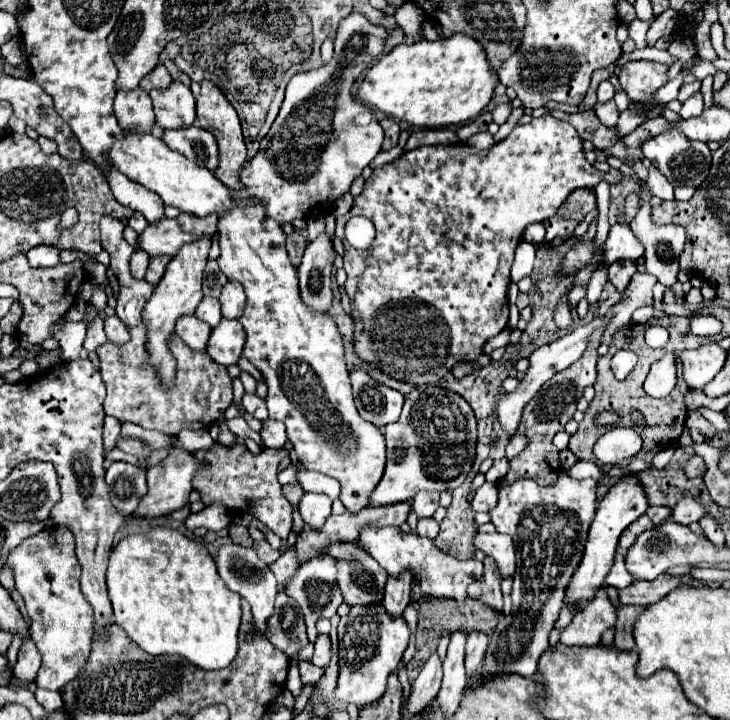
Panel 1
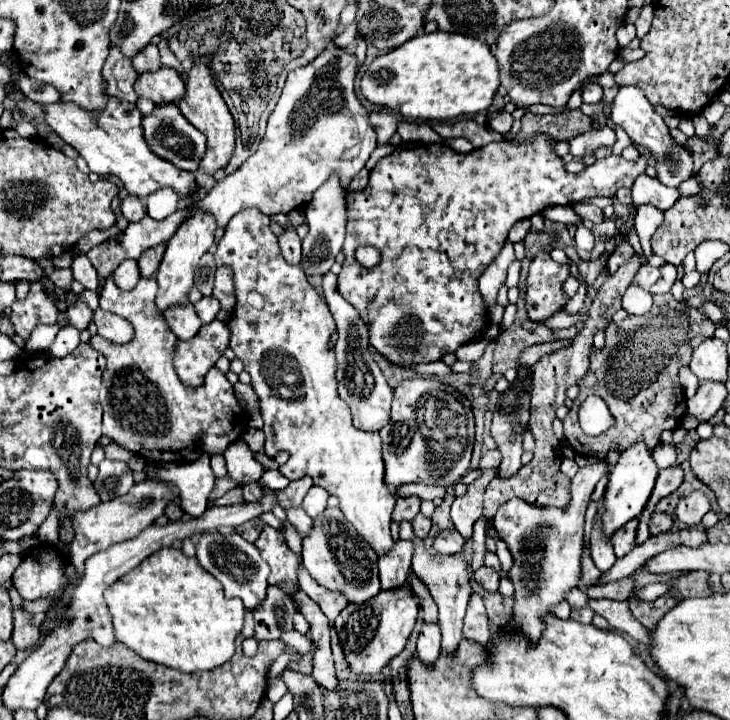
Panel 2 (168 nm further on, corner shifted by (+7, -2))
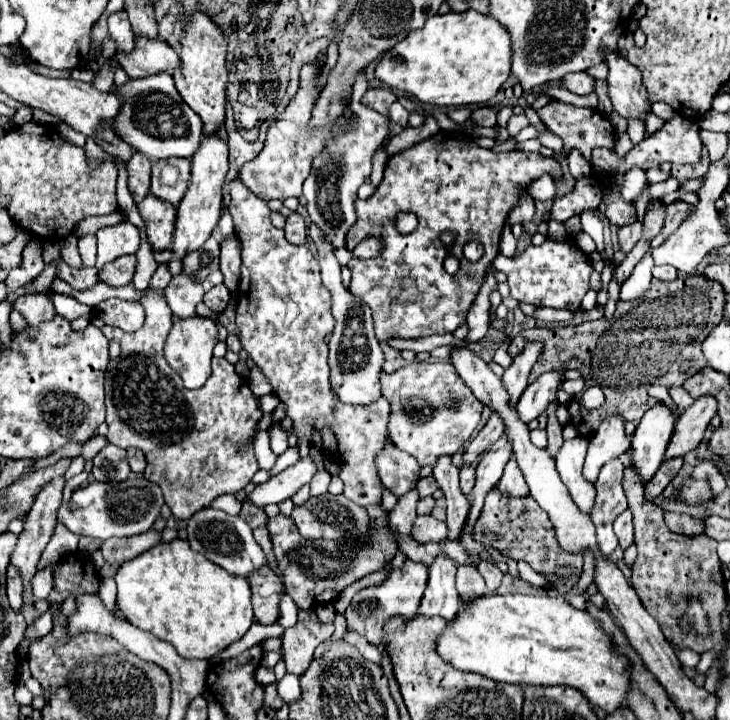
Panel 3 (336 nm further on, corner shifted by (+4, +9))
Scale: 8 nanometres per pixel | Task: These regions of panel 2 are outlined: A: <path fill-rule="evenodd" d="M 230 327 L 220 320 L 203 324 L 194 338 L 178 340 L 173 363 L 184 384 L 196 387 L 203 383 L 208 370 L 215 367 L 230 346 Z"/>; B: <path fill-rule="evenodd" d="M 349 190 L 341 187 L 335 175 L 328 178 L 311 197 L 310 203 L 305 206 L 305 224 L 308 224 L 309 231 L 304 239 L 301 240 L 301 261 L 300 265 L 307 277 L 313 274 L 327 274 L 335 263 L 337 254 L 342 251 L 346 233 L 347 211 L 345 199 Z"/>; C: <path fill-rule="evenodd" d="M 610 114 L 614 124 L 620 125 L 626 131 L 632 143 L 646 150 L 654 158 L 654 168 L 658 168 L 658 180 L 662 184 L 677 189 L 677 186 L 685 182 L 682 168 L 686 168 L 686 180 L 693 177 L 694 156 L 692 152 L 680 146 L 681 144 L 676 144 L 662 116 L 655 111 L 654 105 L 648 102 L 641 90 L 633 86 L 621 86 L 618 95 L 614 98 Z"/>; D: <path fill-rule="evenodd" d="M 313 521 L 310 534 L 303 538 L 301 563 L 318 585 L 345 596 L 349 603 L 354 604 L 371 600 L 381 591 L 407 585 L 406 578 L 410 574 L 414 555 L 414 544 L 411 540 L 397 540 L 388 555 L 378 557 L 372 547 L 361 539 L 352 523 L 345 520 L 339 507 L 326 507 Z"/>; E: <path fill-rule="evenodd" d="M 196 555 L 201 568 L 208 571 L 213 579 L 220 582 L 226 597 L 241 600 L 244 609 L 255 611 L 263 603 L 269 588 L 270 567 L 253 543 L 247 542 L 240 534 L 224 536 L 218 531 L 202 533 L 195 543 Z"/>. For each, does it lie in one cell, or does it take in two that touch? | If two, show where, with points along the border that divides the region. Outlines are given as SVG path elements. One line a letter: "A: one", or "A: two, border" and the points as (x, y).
A: one
B: one
C: one
D: two, border (378, 557), (376, 568), (381, 590)
E: one

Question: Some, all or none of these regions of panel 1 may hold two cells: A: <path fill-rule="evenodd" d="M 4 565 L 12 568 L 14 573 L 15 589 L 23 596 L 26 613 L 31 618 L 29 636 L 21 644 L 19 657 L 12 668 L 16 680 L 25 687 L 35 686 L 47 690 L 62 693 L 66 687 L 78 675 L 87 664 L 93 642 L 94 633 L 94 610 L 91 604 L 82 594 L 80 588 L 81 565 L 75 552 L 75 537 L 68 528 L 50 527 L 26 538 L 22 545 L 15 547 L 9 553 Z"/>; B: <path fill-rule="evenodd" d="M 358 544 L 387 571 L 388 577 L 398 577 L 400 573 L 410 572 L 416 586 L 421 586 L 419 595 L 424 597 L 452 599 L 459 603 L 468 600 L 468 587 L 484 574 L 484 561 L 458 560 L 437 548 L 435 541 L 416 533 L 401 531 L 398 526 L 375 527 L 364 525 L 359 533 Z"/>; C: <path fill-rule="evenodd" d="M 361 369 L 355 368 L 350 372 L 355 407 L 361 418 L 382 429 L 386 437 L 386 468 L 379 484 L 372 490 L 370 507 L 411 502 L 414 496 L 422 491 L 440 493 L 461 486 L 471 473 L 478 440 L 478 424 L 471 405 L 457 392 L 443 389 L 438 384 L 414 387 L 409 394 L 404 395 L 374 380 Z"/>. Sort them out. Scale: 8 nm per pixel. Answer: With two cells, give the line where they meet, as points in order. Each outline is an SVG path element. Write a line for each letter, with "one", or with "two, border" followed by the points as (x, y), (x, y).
A: two, border (28, 636), (32, 639), (41, 655), (40, 665), (34, 677), (33, 685)
B: one
C: two, border (405, 395), (398, 418), (388, 423), (383, 429)

